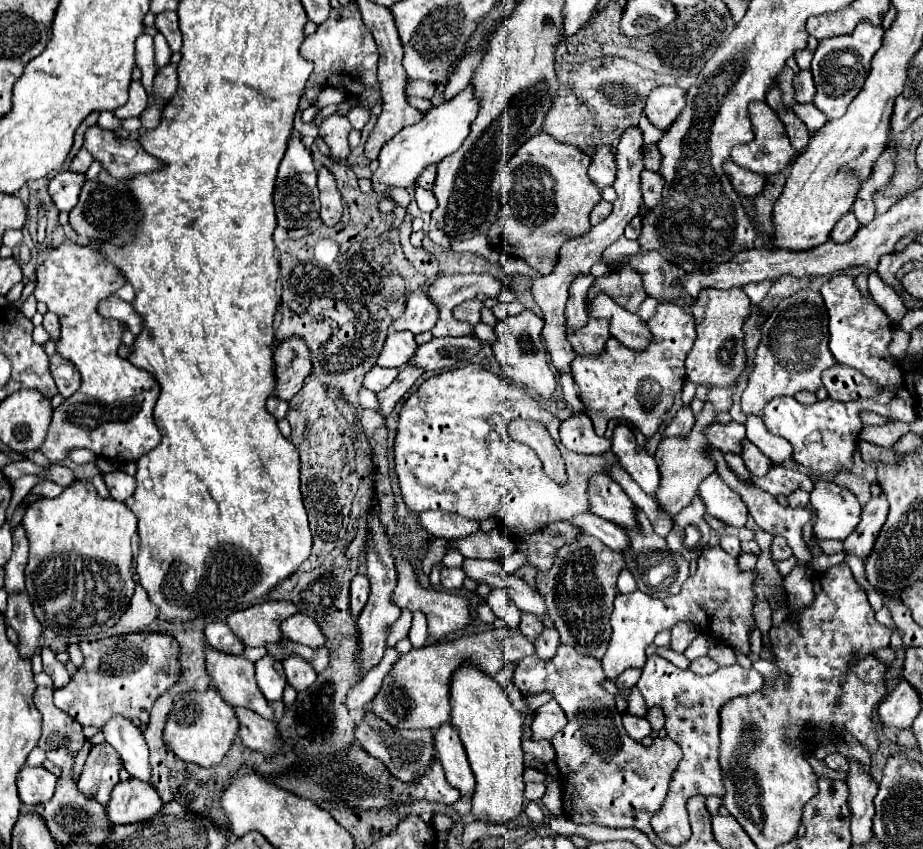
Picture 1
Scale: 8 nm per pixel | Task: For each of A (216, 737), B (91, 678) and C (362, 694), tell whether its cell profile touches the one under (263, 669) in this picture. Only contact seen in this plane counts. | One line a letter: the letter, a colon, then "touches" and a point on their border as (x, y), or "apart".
A: apart
B: apart
C: apart

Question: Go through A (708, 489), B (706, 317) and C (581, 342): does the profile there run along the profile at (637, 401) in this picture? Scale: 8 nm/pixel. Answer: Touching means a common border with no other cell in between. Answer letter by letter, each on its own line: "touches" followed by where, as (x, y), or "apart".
A: apart
B: touches (691, 348)
C: touches (594, 354)

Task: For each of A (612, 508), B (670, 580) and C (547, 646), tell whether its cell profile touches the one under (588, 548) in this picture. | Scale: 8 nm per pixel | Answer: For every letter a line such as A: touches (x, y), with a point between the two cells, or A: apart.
A: apart
B: touches (623, 559)
C: touches (558, 633)

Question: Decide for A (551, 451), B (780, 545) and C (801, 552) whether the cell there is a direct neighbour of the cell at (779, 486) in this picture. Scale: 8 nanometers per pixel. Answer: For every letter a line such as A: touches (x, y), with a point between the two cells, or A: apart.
A: apart
B: apart
C: touches (763, 490)

